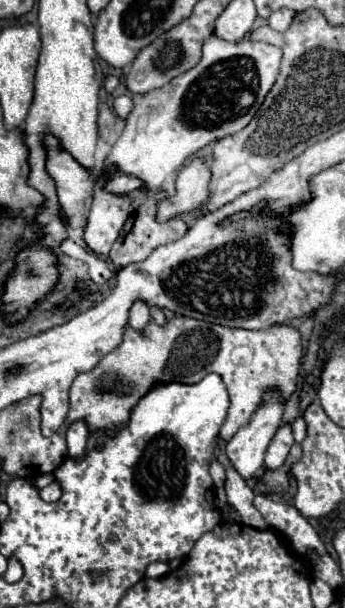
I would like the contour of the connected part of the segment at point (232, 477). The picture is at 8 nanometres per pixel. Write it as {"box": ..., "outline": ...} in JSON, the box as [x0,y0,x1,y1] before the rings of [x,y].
{"box":[217,453,267,529],"outline":[[[219,453],[217,459],[223,463],[223,467],[227,471],[227,481],[225,481],[227,501],[241,515],[241,523],[249,525],[253,529],[267,529],[265,519],[261,517],[261,513],[253,505],[253,497],[255,495],[253,495],[251,487],[237,475],[237,471],[231,467],[231,463],[229,463],[229,459],[227,459],[225,453]]]}

